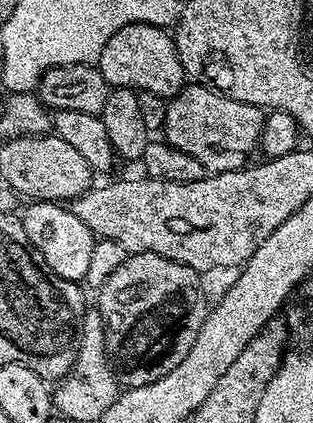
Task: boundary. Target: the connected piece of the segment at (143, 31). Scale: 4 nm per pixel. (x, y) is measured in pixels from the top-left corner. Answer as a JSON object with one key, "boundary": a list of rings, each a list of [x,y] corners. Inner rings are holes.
{"boundary":[[[127,24],[102,46],[98,67],[112,88],[131,88],[171,98],[185,87],[184,67],[178,58],[176,41],[159,24]]]}

